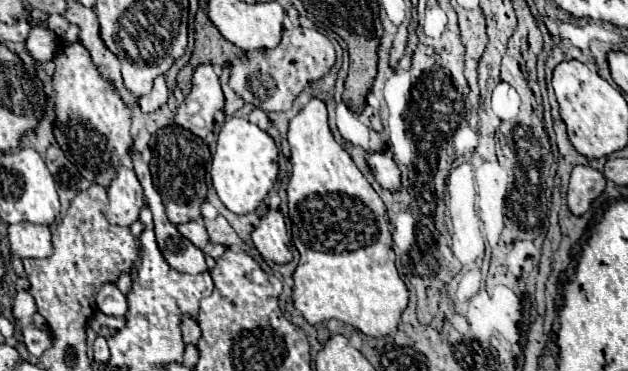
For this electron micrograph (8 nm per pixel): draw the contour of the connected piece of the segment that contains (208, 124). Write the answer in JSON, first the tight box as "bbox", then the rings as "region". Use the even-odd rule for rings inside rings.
{"bbox":[174,65,224,139],"region":[[[200,65],[192,77],[192,91],[178,107],[174,123],[206,139],[214,129],[214,115],[224,109],[220,77],[212,65]]]}

